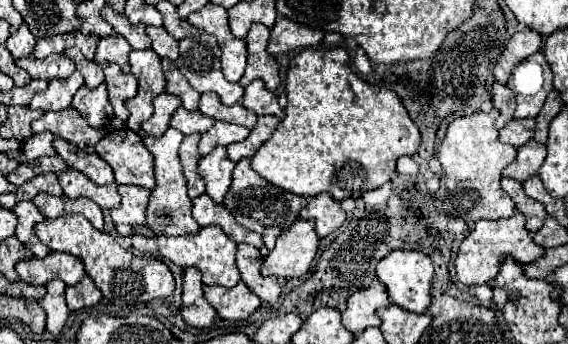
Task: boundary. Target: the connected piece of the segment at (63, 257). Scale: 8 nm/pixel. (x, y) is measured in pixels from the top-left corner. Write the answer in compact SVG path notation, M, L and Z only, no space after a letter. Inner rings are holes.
M52 252L46 258L26 258L26 260L18 260L16 264L16 272L20 276L20 280L28 282L28 284L46 284L48 280L60 278L64 280L68 286L76 284L78 280L82 280L82 276L86 274L82 268L82 260L78 260L78 256L70 256L68 252Z

